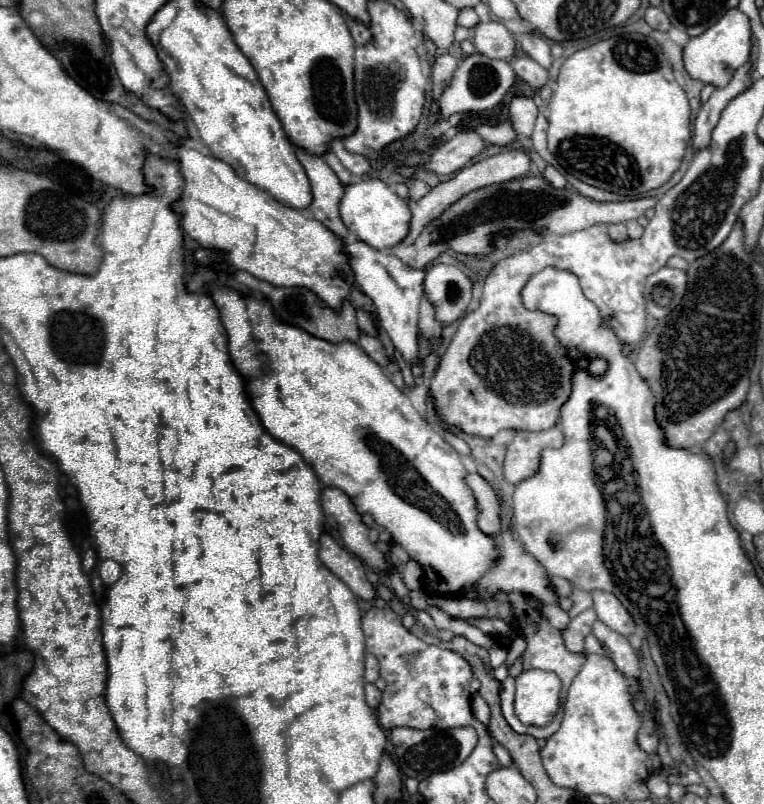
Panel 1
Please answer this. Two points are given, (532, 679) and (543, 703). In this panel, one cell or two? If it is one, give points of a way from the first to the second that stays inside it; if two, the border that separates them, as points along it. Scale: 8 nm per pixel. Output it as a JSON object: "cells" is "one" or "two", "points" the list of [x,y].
{"cells":"one","points":[[540,691]]}

